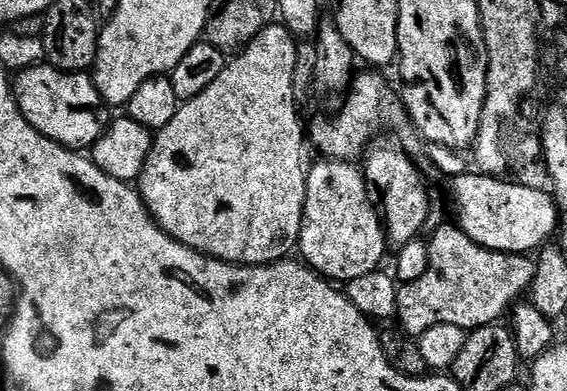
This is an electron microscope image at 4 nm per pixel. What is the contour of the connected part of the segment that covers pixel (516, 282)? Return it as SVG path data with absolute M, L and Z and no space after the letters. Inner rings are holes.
M457 223L442 224L435 230L431 236L428 236L430 249L428 250L428 268L424 270L424 274L420 274L420 278L416 278L416 282L411 284L403 284L398 288L398 310L396 320L399 320L401 331L411 338L423 336L428 329L437 324L460 324L463 326L473 326L474 328L484 328L494 326L499 323L498 320L507 315L511 311L512 305L519 299L518 295L525 293L530 287L532 278L534 277L534 260L526 254L515 254L512 252L497 252L496 250L488 250L484 246L480 246L476 242L472 242L472 238L468 238L468 234L464 234Z

